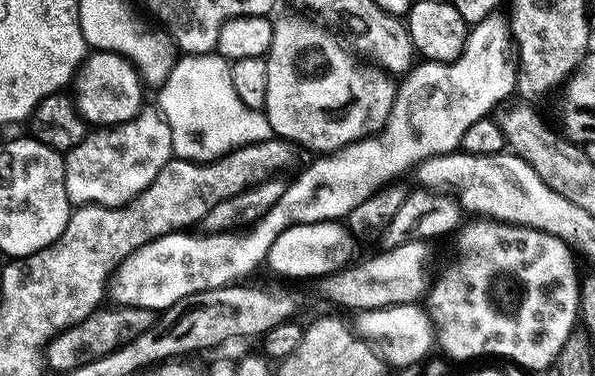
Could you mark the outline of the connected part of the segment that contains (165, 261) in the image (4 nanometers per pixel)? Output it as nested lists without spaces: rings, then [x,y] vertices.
[[[280,204],[274,205],[259,221],[245,232],[225,232],[223,234],[201,234],[192,236],[190,232],[172,231],[166,236],[158,237],[155,241],[160,244],[160,286],[156,286],[156,312],[167,311],[178,300],[198,291],[216,290],[218,287],[231,285],[252,271],[259,263],[262,264],[268,256],[274,240],[286,228],[298,223],[316,223],[315,218],[292,218],[288,210],[280,210]]]

